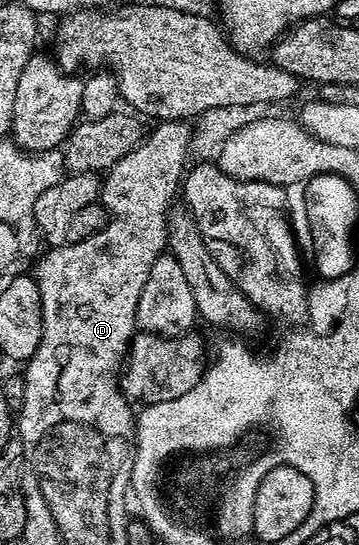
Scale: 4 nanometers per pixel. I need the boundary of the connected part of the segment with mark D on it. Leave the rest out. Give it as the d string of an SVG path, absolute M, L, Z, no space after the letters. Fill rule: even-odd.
M162 120L155 126L158 127L151 135L149 133L134 150L109 169L101 183L100 202L110 209L110 223L99 234L83 242L75 241L73 244L47 249L36 262L36 277L42 301L42 343L29 362L25 363L24 368L28 370L26 386L32 386L32 396L42 400L50 396L48 382L56 384L58 378L78 378L78 392L88 392L88 400L92 400L84 418L102 430L110 431L110 434L121 433L126 426L136 426L135 411L130 411L131 403L122 393L120 367L136 337L140 292L144 292L144 284L148 284L148 272L152 272L152 264L156 264L168 246L168 215L175 201L174 193L177 190L179 193L187 169L186 156L191 145L192 130L185 121ZM48 358L58 358L56 364L62 362L66 368L70 366L72 372L78 370L78 376L64 376L66 368L62 368L62 374L60 368L56 368L58 372L52 368L48 374Z

